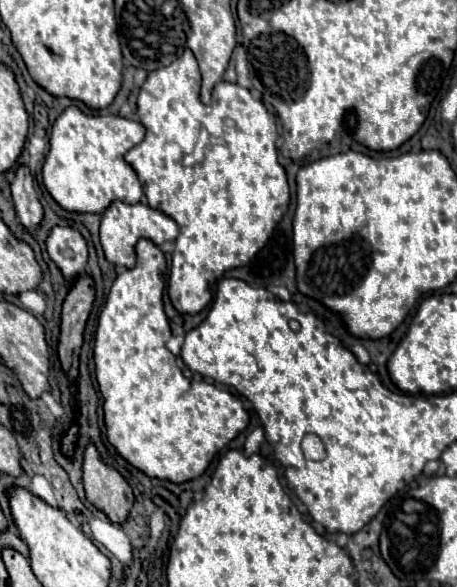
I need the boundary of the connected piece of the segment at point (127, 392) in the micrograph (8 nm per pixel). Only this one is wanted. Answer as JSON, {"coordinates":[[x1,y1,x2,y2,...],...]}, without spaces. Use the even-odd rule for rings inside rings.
{"coordinates":[[140,239,138,245,136,245,136,267,120,273,116,277,116,281,112,283,110,287,110,293,108,293,108,299,106,299,106,305,100,313,100,319,98,319,98,329,96,329,96,345,94,345,94,363,96,363,96,379,98,379,98,385,100,385,100,393,104,395,104,421,106,421,106,429,108,429,108,441,118,449,118,453,130,463,134,465,136,469,140,469,142,473,146,473,148,477,158,477,158,479,168,479,172,483,184,483,188,479,194,479,194,477,200,477,206,467,210,465,212,457,224,449,224,445,228,445,242,429,246,429,250,417,248,417,248,411,244,409,242,401,232,395,228,389,222,389,214,383,210,385,198,385,198,393,196,389,192,387,192,379,184,375,184,371,178,367,176,363,176,357,166,349,166,341,170,339,170,323,168,323,168,317,164,313,164,303,162,303,162,293,164,293,164,277,166,277,166,257,162,253,162,249,152,243,150,239]]}

